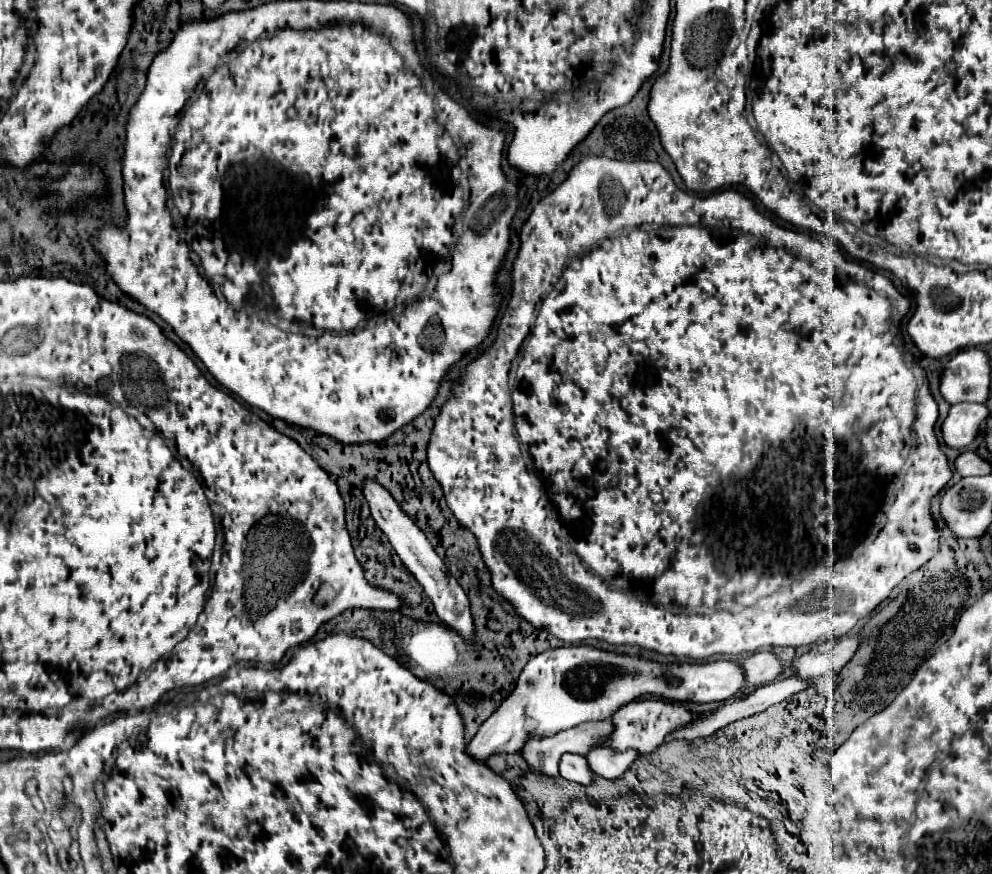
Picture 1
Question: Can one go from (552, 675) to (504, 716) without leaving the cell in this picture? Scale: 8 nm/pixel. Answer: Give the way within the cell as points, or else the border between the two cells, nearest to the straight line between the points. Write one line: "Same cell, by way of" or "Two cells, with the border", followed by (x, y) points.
Same cell, by way of (531, 696)

